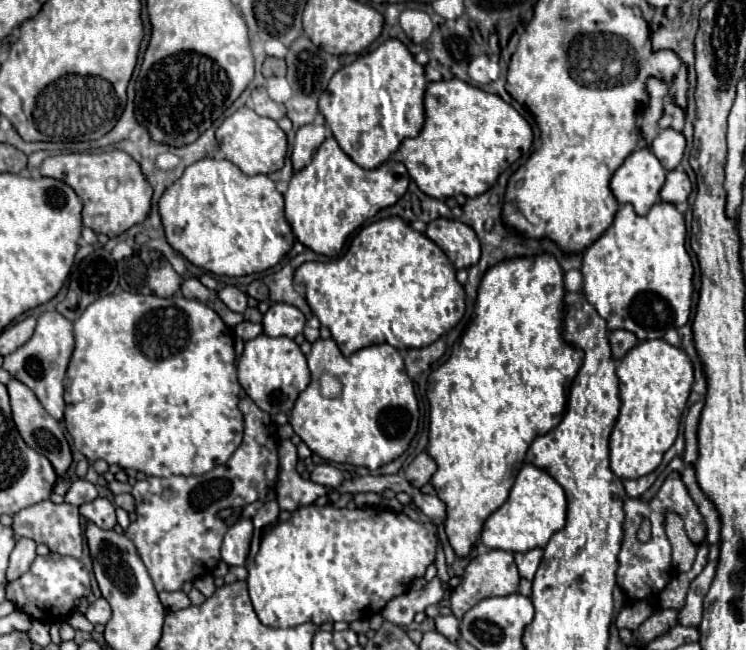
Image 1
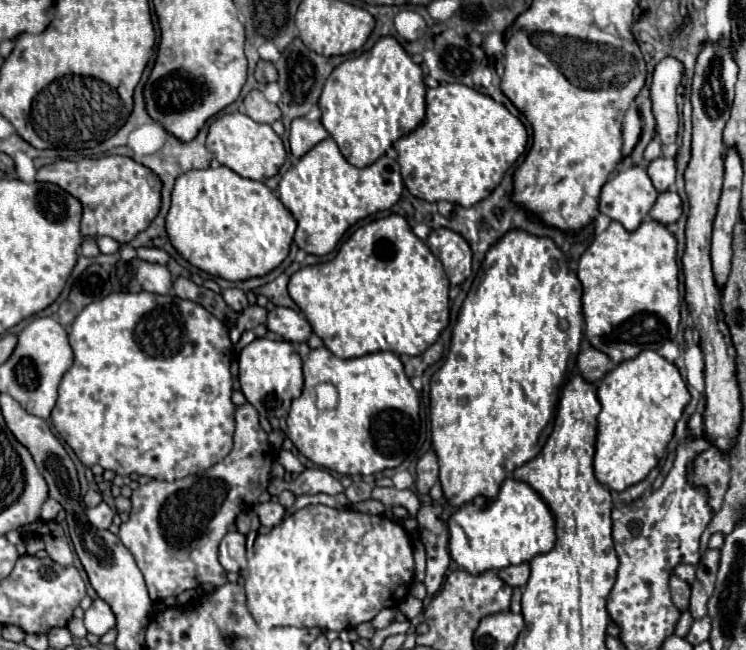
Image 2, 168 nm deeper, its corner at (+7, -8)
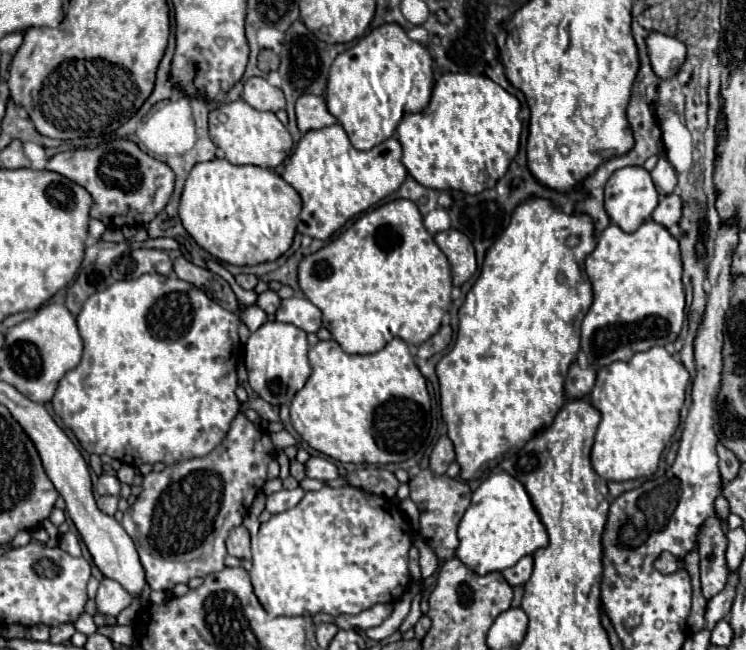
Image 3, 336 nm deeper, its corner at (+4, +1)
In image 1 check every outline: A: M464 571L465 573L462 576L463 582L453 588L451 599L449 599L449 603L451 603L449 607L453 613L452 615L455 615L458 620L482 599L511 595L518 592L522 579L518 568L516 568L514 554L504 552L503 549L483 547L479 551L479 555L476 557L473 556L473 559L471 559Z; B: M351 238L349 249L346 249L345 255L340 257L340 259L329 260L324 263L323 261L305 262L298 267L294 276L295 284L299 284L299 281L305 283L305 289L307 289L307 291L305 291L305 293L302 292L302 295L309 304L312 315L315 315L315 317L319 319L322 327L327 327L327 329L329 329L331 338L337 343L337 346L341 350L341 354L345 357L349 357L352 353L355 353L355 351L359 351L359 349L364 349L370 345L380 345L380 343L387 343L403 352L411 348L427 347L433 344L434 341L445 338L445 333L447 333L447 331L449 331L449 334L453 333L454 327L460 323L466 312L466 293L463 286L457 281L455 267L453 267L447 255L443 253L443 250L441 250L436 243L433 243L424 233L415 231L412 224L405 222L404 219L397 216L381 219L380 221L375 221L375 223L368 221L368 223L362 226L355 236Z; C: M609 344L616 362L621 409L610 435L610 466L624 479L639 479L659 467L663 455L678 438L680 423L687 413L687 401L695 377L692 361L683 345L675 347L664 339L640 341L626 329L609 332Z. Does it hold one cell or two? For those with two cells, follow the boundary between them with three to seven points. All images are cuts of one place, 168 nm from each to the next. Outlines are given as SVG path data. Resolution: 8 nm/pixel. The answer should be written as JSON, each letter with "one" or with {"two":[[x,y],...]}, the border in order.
{"A":"one","B":"one","C":{"two":[[640,342],[628,351],[617,361]]}}

